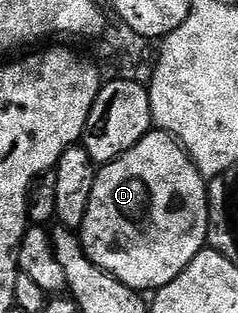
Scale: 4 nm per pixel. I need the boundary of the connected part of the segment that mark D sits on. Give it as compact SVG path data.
M151 131L136 143L123 157L117 157L109 165L97 170L92 187L92 199L88 203L86 218L80 230L82 246L105 273L111 273L129 289L157 291L176 279L196 259L196 255L207 248L208 195L207 178L194 166L182 144L170 133Z

